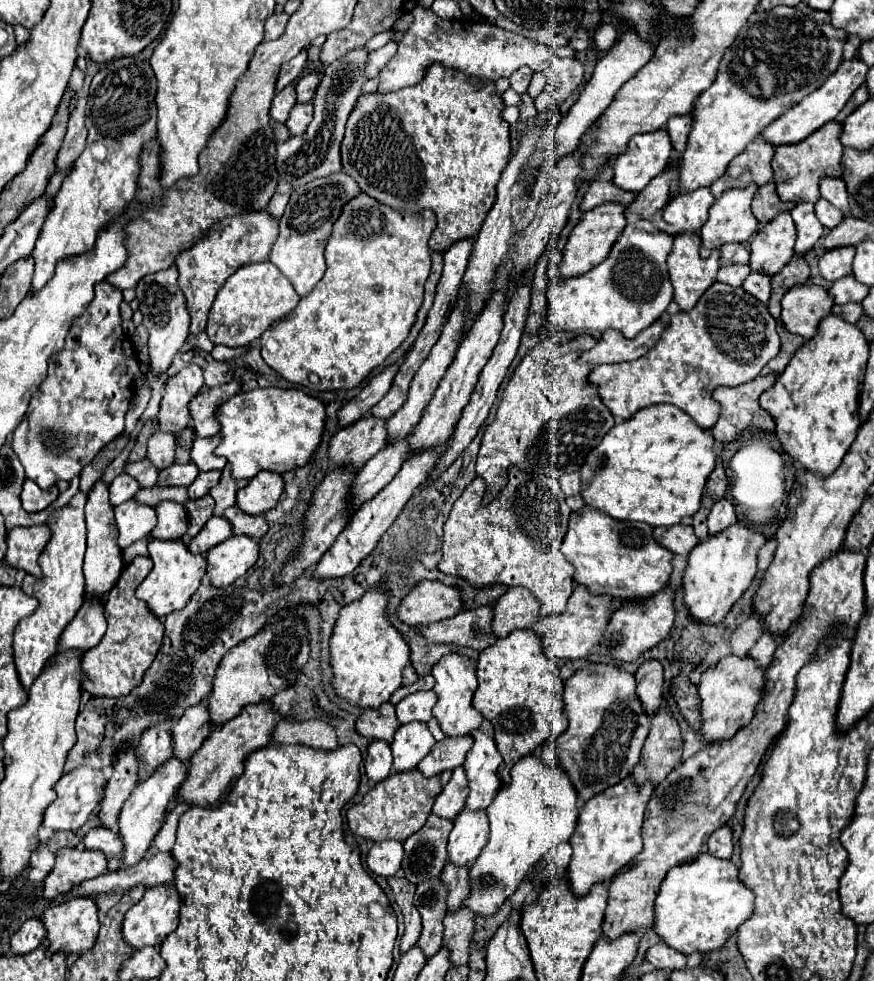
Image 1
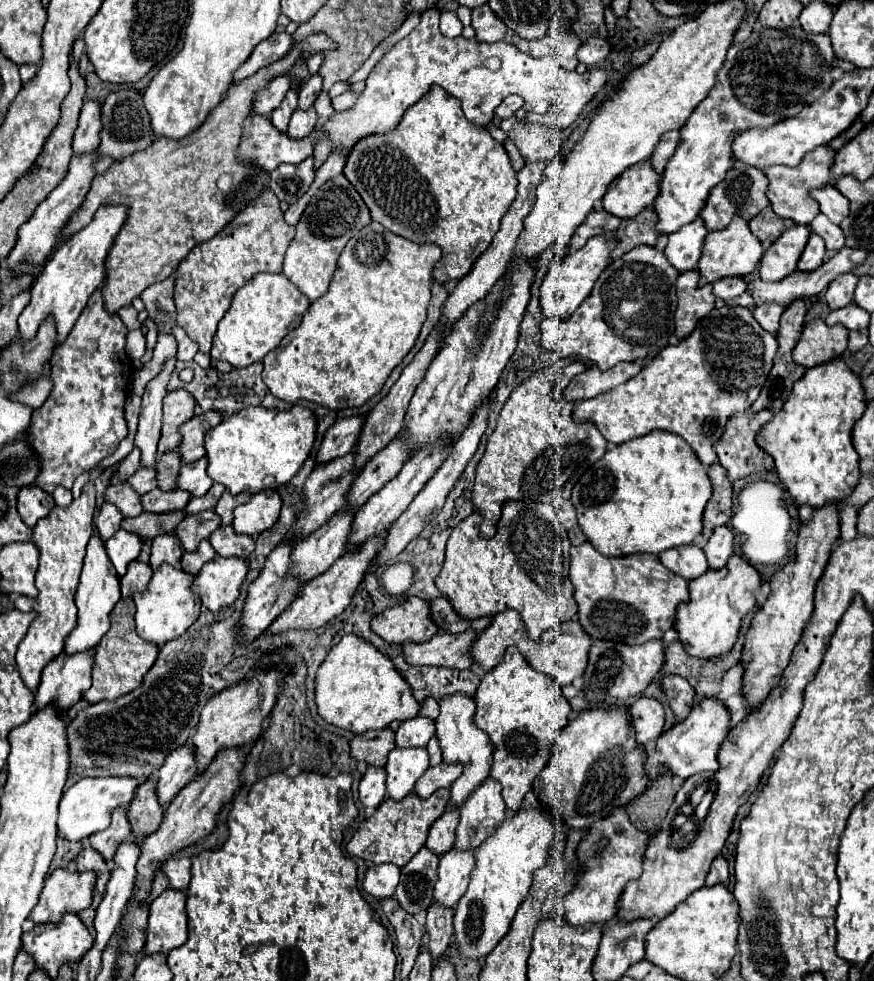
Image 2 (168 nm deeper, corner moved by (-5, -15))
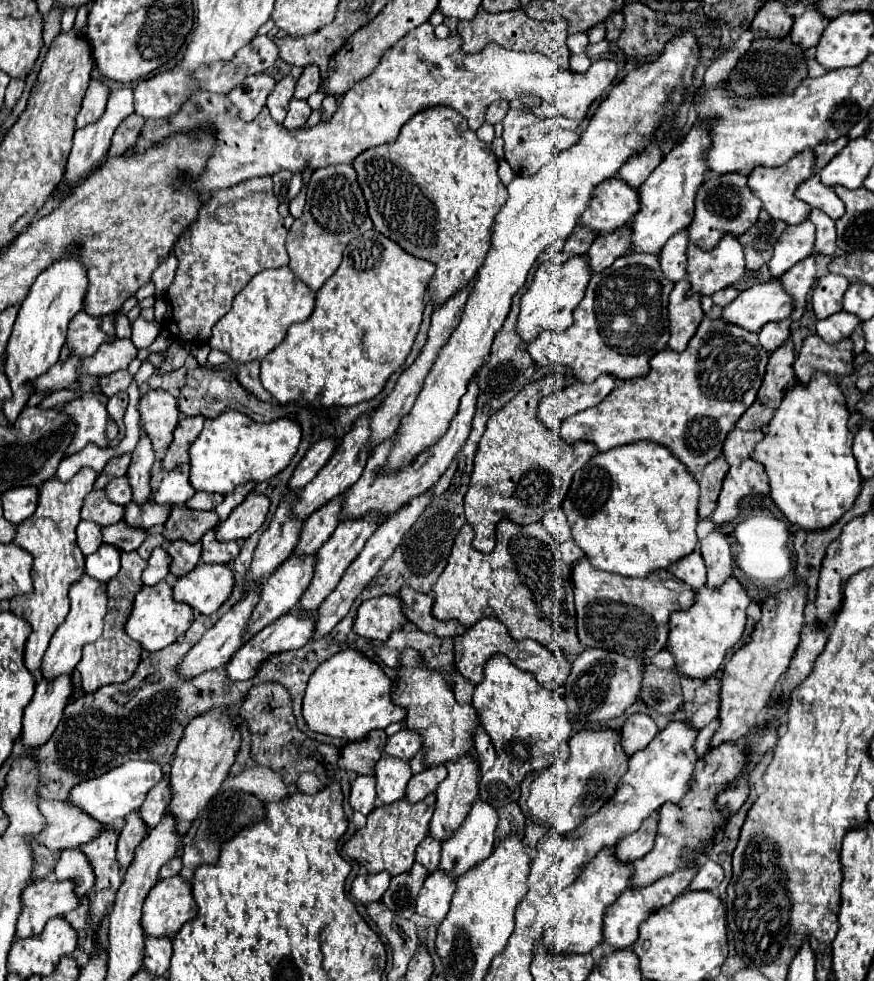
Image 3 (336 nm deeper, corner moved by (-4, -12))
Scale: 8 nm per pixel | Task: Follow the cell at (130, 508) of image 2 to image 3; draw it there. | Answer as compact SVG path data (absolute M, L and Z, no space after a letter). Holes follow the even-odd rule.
M91 491L81 507L81 519L83 521L93 521L95 525L107 527L113 523L119 523L123 519L123 507L113 505L107 497L105 491Z

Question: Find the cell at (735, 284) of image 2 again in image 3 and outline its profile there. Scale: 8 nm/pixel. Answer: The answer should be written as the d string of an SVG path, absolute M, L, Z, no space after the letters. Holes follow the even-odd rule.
M727 287L727 289L721 289L719 293L713 293L713 303L719 305L719 307L727 307L729 303L733 303L733 299L737 297L737 291L733 287Z

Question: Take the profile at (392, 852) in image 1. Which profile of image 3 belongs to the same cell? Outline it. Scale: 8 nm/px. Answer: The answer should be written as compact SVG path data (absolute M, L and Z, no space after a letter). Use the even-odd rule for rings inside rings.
M387 871L375 873L375 875L359 875L353 885L351 885L351 895L361 901L361 903L373 903L373 901L381 901L383 893L387 891L391 881L391 875Z

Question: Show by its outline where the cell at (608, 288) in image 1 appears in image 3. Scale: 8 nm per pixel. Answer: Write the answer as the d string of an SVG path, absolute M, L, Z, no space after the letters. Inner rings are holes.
M629 253L617 259L603 273L591 275L581 305L575 309L575 323L563 333L541 333L527 345L527 353L537 365L569 367L575 379L593 383L599 375L607 373L619 381L645 377L649 373L649 361L659 351L667 349L669 319L667 305L673 283L665 279L659 267L659 257L647 253ZM623 293L633 293L639 305L647 311L647 321L641 327L641 335L629 333L631 317L623 309Z

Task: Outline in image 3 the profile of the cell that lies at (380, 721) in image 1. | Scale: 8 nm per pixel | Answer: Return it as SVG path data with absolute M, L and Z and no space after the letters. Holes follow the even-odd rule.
M375 729L367 737L347 743L341 749L341 757L339 757L337 765L341 769L353 771L357 775L373 775L373 767L379 761L379 757L383 755L385 741L387 741L385 731Z

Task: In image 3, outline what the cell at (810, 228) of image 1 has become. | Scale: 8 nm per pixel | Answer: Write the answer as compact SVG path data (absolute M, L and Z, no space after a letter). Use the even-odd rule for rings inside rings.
M815 255L797 263L793 269L789 269L789 273L783 273L783 277L779 277L779 281L781 281L785 293L789 293L795 301L791 321L797 321L807 307L807 293L815 281Z

